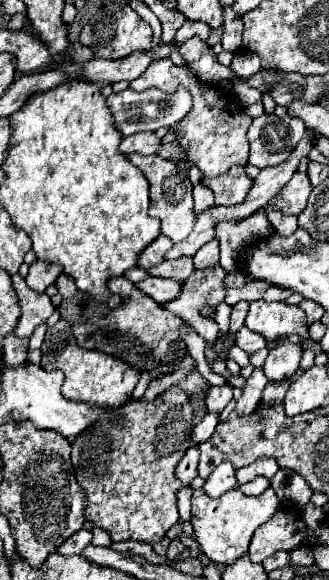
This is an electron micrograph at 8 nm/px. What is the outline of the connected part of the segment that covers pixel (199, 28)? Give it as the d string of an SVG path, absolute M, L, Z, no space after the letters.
M187 19L187 21L181 25L181 29L175 33L175 39L173 39L173 41L175 41L177 45L181 45L185 39L191 39L193 35L199 35L203 41L207 41L209 31L211 31L211 29L209 29L205 23L195 23L195 21L189 21L189 19Z

